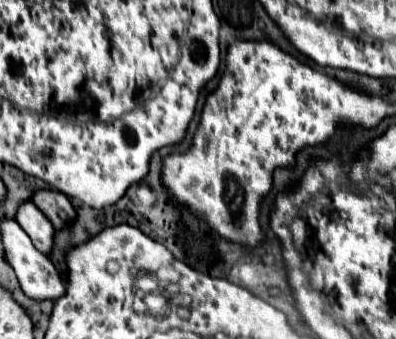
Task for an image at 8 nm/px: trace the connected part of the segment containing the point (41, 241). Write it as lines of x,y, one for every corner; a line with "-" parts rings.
32,202
22,204
22,208
18,210
18,216
16,216
16,222
34,240
34,246
40,252
44,252
44,254
50,254
52,252
56,230
50,224
50,220

